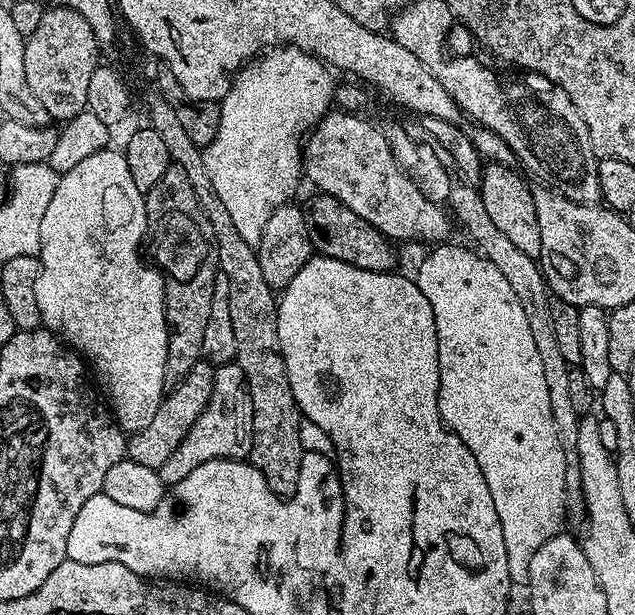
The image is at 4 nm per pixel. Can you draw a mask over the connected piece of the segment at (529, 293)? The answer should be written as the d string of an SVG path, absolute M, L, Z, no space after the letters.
M460 177L454 178L448 204L451 206L456 220L458 217L465 226L466 233L477 242L473 242L476 250L484 255L487 261L491 261L491 264L495 265L500 273L503 273L507 285L511 285L515 297L519 297L519 305L523 305L523 313L527 313L527 325L531 325L531 337L535 337L535 349L539 349L539 361L543 361L543 377L547 380L547 397L551 397L551 417L555 421L559 441L565 450L565 502L570 512L584 512L585 498L581 492L581 474L576 462L579 416L575 405L571 405L571 385L569 384L571 364L563 361L563 352L560 351L555 338L555 328L551 322L551 305L549 304L551 292L545 282L545 276L541 273L538 260L534 256L521 252L491 222L487 208L483 205L480 190L474 184L467 183Z

